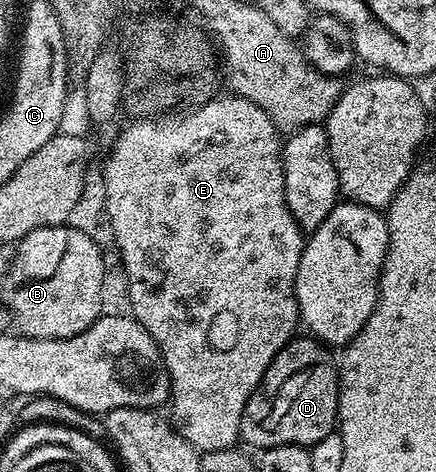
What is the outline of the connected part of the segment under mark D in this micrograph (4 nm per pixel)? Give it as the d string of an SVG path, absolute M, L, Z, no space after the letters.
M294 337L271 361L261 383L251 393L241 418L241 439L256 449L299 445L314 447L337 427L339 367L330 348L315 338Z

